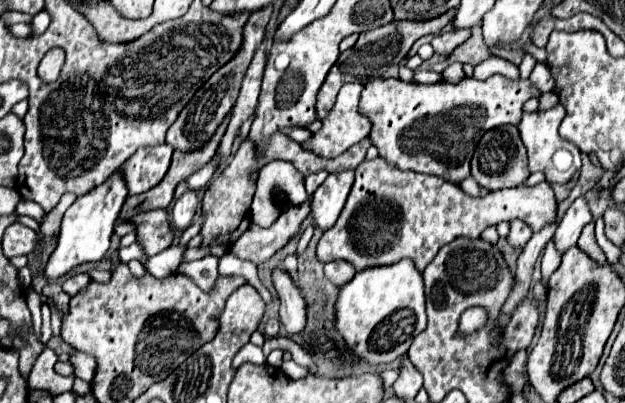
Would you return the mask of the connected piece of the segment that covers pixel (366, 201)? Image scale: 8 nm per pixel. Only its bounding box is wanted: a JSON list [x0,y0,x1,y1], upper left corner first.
[317,158,557,272]

